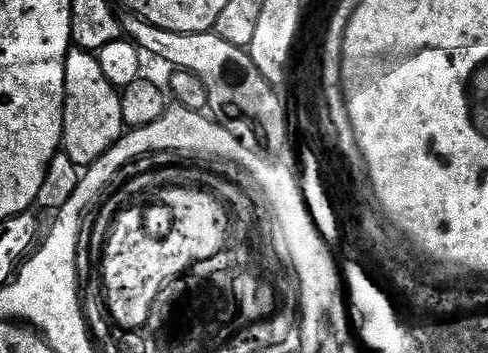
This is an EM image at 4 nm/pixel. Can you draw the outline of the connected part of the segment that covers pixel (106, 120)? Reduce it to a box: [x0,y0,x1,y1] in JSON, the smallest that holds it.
[61,48,125,167]

